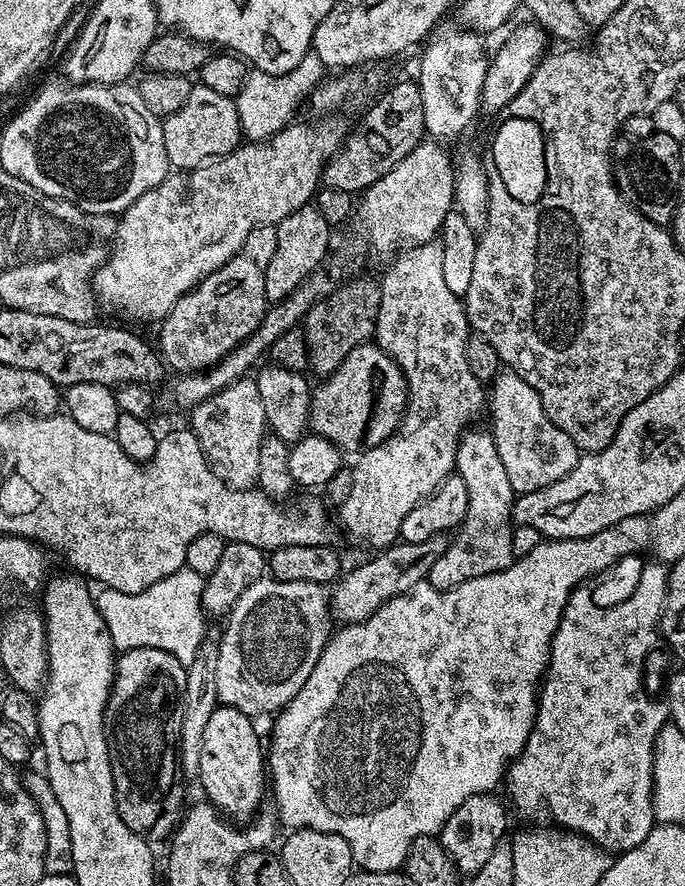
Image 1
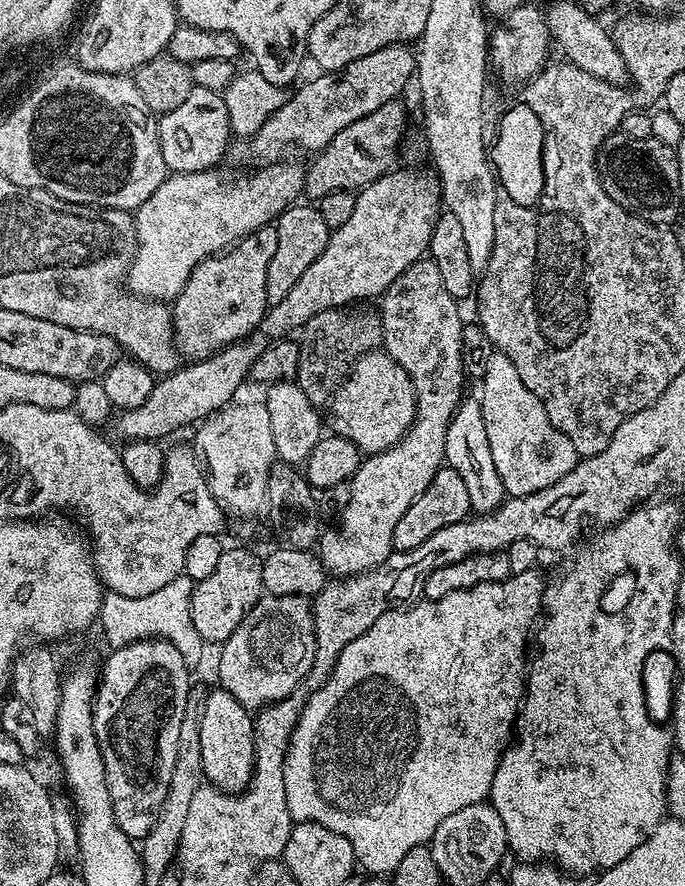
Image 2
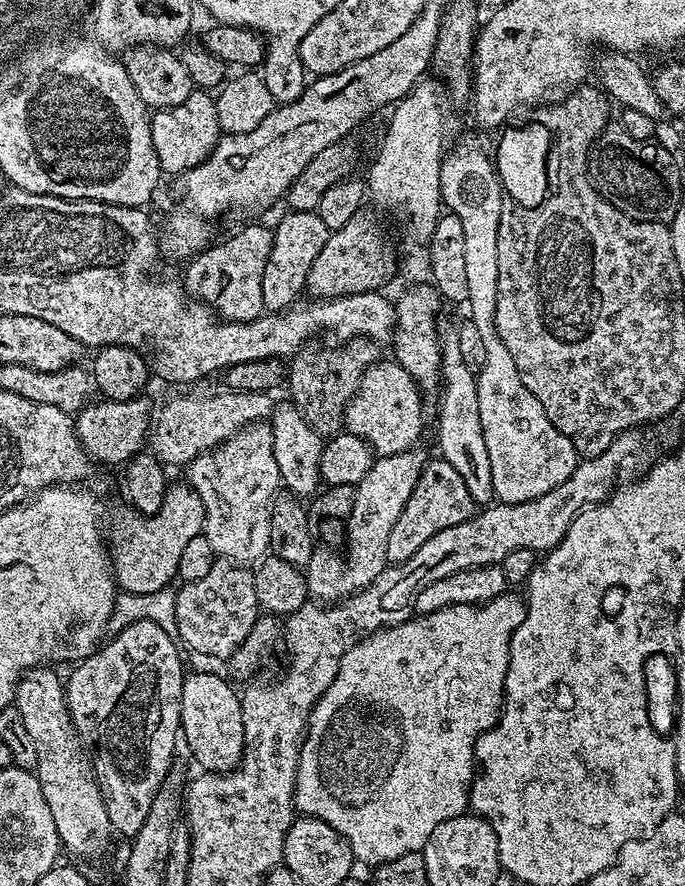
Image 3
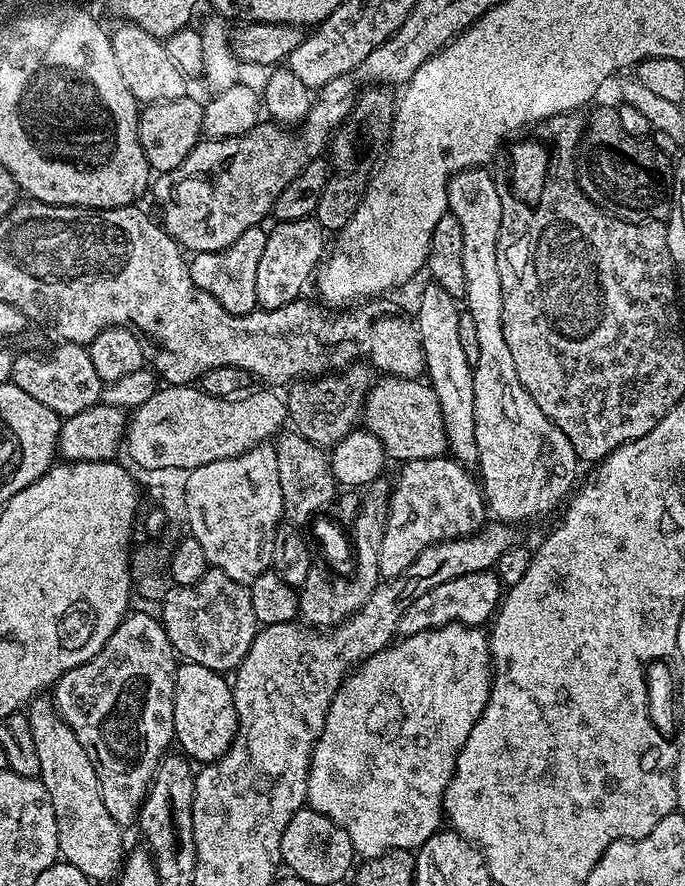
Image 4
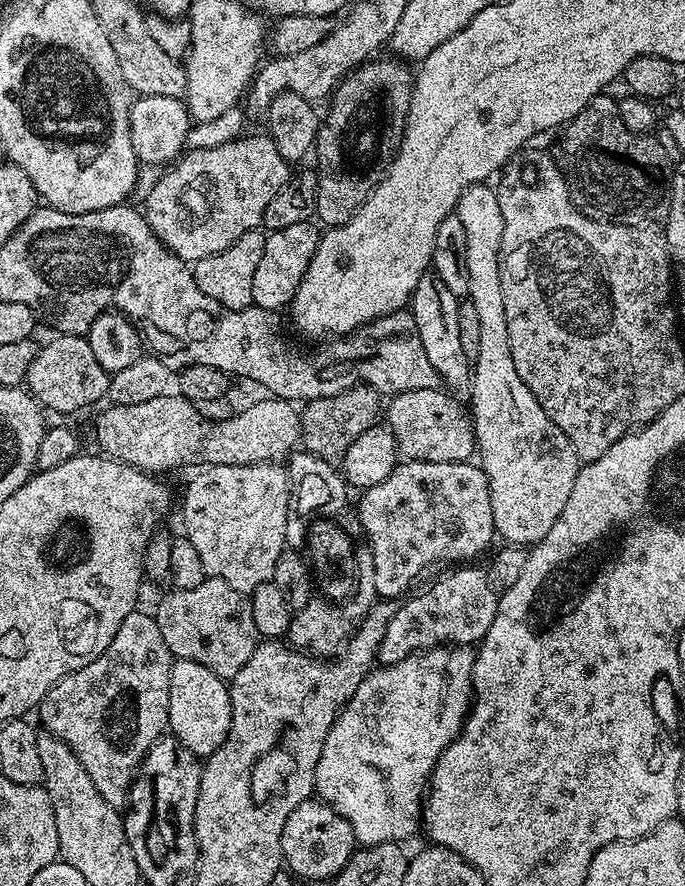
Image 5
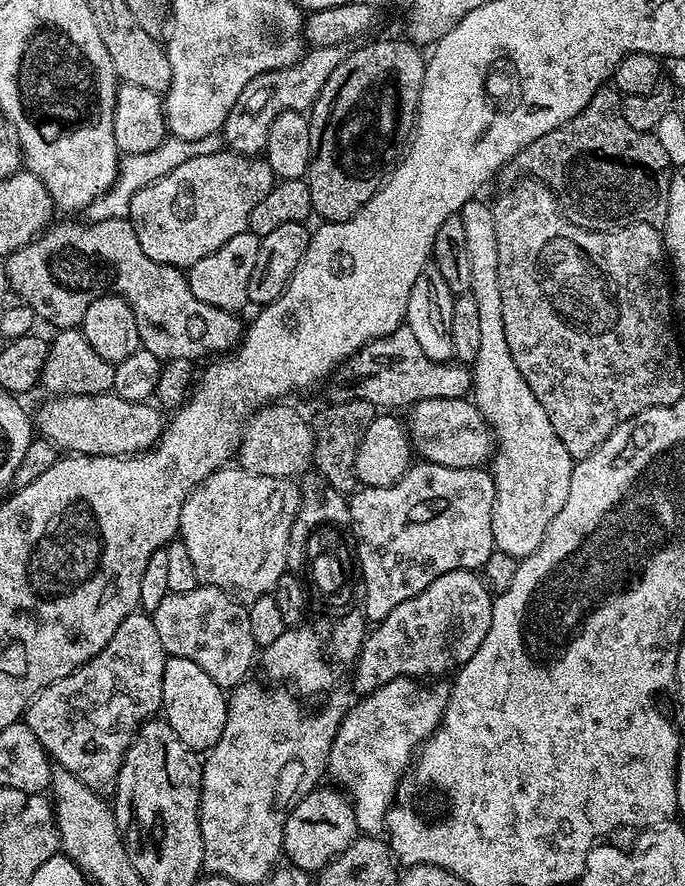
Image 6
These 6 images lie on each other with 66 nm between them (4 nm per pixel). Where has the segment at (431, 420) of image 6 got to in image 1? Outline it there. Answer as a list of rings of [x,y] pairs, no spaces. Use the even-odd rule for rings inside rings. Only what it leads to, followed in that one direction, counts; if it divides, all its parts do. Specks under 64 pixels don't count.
[[[369,342],[366,344],[360,344],[354,350],[350,350],[350,354],[346,354],[346,358],[342,362],[342,366],[338,366],[335,370],[330,373],[329,376],[323,377],[319,381],[320,385],[315,385],[312,394],[312,408],[308,412],[308,423],[310,425],[311,431],[315,435],[326,438],[330,442],[334,442],[334,446],[338,446],[341,453],[349,454],[359,454],[367,450],[367,448],[373,448],[378,446],[382,441],[388,440],[396,433],[396,427],[400,425],[400,419],[404,416],[404,408],[408,405],[408,383],[404,380],[404,371],[397,366],[396,361],[380,347],[379,344],[375,342]]]

